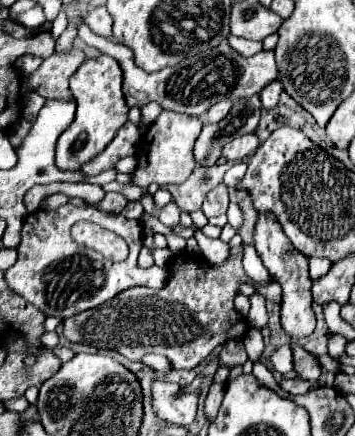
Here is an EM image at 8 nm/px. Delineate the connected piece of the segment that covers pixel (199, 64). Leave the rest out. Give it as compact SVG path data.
M79 24L79 34L77 34L85 44L97 48L103 54L109 54L115 58L123 70L123 94L125 102L129 108L133 106L143 106L151 100L159 102L163 110L173 110L179 114L189 114L189 116L203 116L209 106L217 104L219 100L239 100L243 96L253 96L261 92L271 80L277 78L277 66L275 66L275 56L273 52L259 52L255 56L243 58L237 54L229 44L221 44L213 50L205 50L201 54L195 54L193 58L185 58L185 62L179 62L177 66L167 66L159 72L147 74L133 62L133 50L127 46L121 46L119 42L113 42L109 38L101 38L89 30L87 24Z

